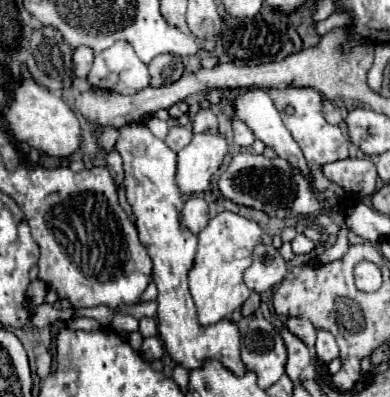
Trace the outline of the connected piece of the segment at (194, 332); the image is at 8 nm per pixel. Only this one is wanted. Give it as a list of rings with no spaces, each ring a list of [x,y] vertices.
[[[128,124],[120,130],[120,138],[114,146],[124,160],[124,186],[128,204],[132,206],[140,242],[146,246],[154,262],[154,284],[158,288],[158,330],[164,346],[174,362],[188,370],[200,368],[202,360],[216,358],[228,366],[234,374],[246,372],[240,360],[240,332],[238,324],[224,318],[216,324],[202,326],[198,322],[196,304],[188,290],[188,272],[196,258],[198,236],[188,232],[180,222],[184,208],[184,194],[176,184],[176,152],[156,138],[146,124]]]

